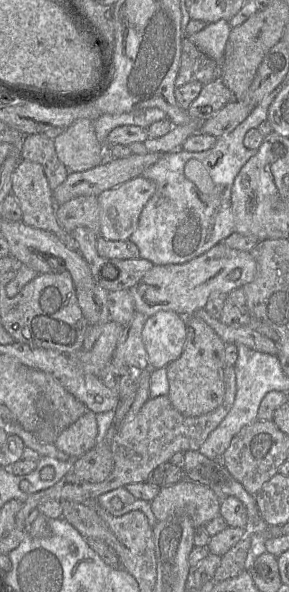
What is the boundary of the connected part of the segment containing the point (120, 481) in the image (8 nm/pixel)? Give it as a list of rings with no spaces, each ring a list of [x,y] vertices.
[[[234,366],[224,367],[225,395],[223,402],[212,412],[187,417],[178,412],[167,395],[150,398],[130,421],[123,421],[107,433],[106,440],[114,458],[114,468],[111,474],[102,482],[89,483],[78,479],[72,469],[55,485],[39,492],[30,494],[23,507],[16,514],[16,526],[26,530],[26,519],[30,512],[47,500],[72,501],[81,504],[95,502],[96,499],[111,490],[124,487],[127,484],[146,482],[148,476],[159,465],[169,462],[177,452],[199,451],[200,446],[208,436],[219,426],[231,410],[236,396],[236,374]]]

